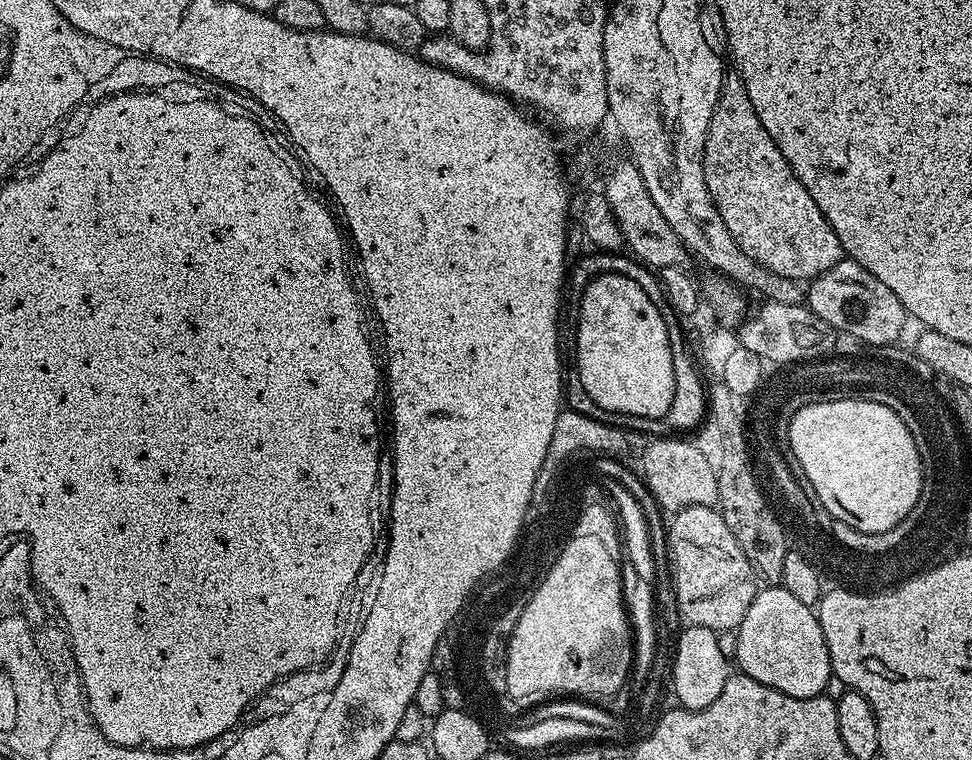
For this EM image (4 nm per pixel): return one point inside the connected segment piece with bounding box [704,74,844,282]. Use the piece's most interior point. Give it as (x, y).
(773, 219)

